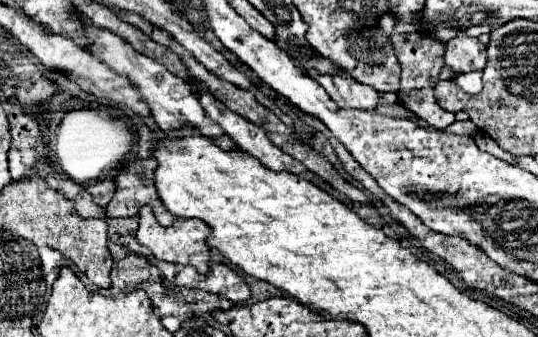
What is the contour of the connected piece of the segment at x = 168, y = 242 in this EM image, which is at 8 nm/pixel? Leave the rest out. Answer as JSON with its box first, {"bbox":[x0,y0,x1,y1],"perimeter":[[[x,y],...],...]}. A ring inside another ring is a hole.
{"bbox":[137,206,209,274],"perimeter":[[[143,206],[139,210],[139,228],[137,228],[137,242],[141,246],[147,246],[157,260],[181,264],[181,266],[193,266],[201,274],[209,272],[209,246],[205,244],[205,238],[209,236],[209,226],[201,220],[181,220],[177,218],[175,224],[171,226],[159,226],[157,220],[153,218],[153,212],[149,206]]]}

